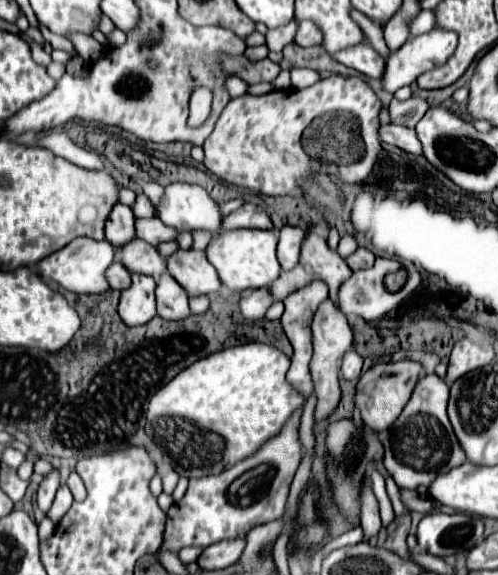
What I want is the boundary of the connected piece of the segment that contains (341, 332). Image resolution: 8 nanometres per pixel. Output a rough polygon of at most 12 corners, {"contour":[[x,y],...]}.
{"contour":[[328,299],[312,321],[316,421],[340,401],[338,361],[354,335]]}

